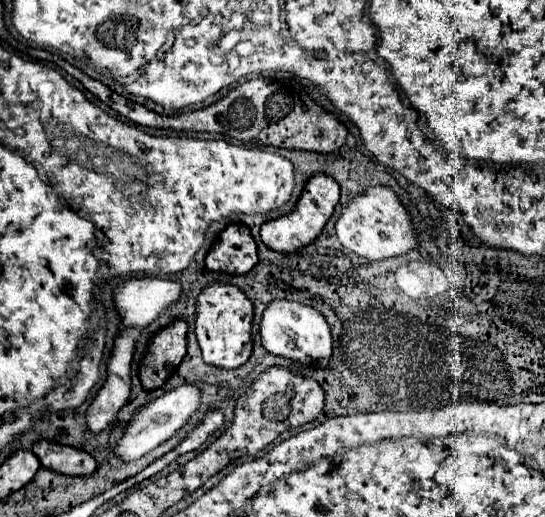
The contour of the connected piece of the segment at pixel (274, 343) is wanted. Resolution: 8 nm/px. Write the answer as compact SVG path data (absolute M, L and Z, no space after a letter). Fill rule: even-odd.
M272 300L262 316L260 322L260 338L262 346L282 358L290 358L296 362L320 362L322 366L328 364L332 356L332 336L330 336L330 326L326 318L314 310L312 306L292 302L292 300Z

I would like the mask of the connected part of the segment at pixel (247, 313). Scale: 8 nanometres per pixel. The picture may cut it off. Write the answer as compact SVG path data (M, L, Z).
M208 284L196 296L196 340L204 362L218 368L238 368L252 354L250 322L254 308L246 294L234 284Z

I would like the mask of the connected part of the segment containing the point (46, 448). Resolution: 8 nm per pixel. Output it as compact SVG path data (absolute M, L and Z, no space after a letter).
M38 440L32 446L32 452L38 456L44 468L50 468L68 476L84 476L96 470L96 460L82 448L64 446L52 440Z

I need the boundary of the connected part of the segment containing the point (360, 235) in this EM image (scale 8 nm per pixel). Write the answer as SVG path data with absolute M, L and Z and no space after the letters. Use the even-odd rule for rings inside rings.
M388 186L366 188L362 194L352 198L336 222L336 236L344 248L370 262L406 254L416 250L420 244L418 230L414 228L408 210L402 206L396 192Z

